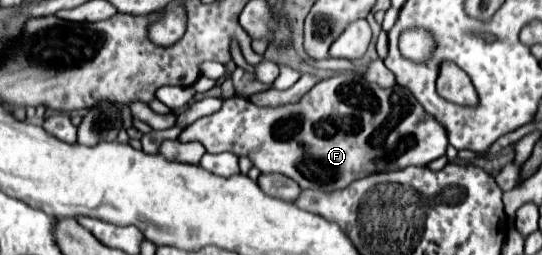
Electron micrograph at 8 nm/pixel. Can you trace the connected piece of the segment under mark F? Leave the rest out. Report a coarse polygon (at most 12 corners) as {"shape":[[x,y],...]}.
{"shape":[[359,73],[275,109],[243,97],[179,141],[301,189],[443,157],[407,89]]}

